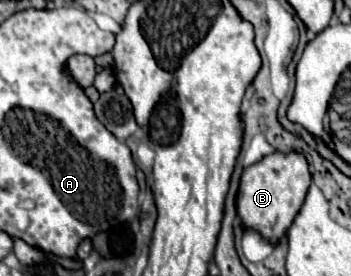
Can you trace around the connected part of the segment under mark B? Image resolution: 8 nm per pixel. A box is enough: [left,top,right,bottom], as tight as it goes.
[236,153,312,243]

